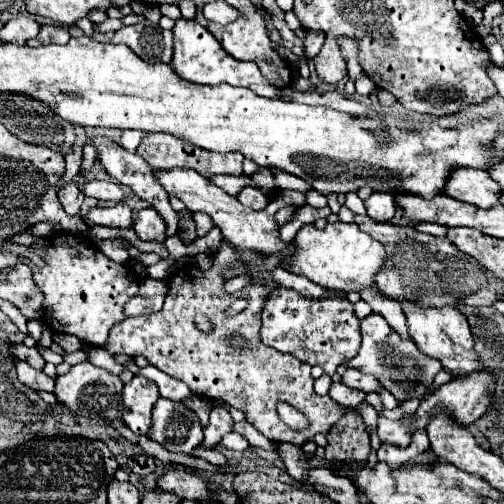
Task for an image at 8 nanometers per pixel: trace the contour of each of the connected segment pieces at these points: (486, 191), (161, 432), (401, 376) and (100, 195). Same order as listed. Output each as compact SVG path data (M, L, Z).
M455 168L443 194L479 208L489 208L499 202L499 190L499 184L487 172L479 172L479 168Z
M159 398L153 408L149 440L159 442L169 452L191 454L203 442L203 428L197 416L181 402Z
M371 314L367 318L361 320L361 334L363 334L363 342L361 342L361 350L355 358L347 360L345 366L347 368L357 368L363 374L371 374L379 380L381 388L391 392L395 396L397 402L405 402L405 400L413 400L413 398L423 398L425 392L429 390L429 386L433 384L437 372L443 368L439 360L425 356L413 340L401 338L381 314Z
M89 180L81 186L81 192L85 196L93 196L97 200L115 200L123 202L125 194L117 182L103 182L103 180Z

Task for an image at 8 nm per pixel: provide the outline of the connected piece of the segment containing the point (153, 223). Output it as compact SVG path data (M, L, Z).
M145 208L137 214L133 230L141 240L153 240L153 242L165 240L165 222L153 208Z

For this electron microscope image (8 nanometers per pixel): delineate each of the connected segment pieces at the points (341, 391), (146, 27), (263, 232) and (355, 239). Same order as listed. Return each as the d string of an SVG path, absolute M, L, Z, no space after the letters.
M333 384L333 386L329 388L329 396L331 396L335 402L339 402L339 404L343 404L343 406L349 406L349 408L359 406L359 404L365 400L365 394L363 394L363 392L351 390L351 388L347 388L345 384Z
M149 20L137 26L125 26L111 38L113 44L127 44L141 60L149 64L169 64L173 60L173 34Z
M175 168L169 172L155 172L155 176L159 178L161 186L173 194L179 196L185 206L191 212L205 212L211 216L211 220L215 222L215 226L221 230L223 238L227 242L231 242L233 246L239 246L243 250L251 250L251 252L261 252L261 254L279 254L279 266L283 266L283 258L289 258L293 254L293 244L283 244L279 238L279 230L275 228L275 218L277 210L285 206L295 206L300 208L305 205L305 194L293 190L285 190L273 198L265 210L257 212L251 210L243 204L239 204L239 200L235 196L229 196L227 192L223 192L221 188L217 188L215 184L211 184L211 180L203 178L201 174L197 174L195 170L185 170L185 168Z
M333 222L323 230L313 224L305 224L295 236L295 260L291 260L291 268L287 272L309 278L311 282L341 292L359 292L365 286L375 286L373 276L385 262L385 248L381 242L373 240L369 234L361 232L357 224Z

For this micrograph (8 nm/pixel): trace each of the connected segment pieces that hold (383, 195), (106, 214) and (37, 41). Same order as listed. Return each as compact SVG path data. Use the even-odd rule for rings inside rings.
M373 192L365 202L367 216L377 222L389 222L395 216L395 200L387 192Z
M117 204L113 208L101 208L95 206L89 210L89 220L99 224L99 226L107 226L107 228L129 228L131 226L131 208L127 204Z
M41 26L39 34L29 40L29 46L47 46L47 44L67 44L69 42L69 30L65 26Z

